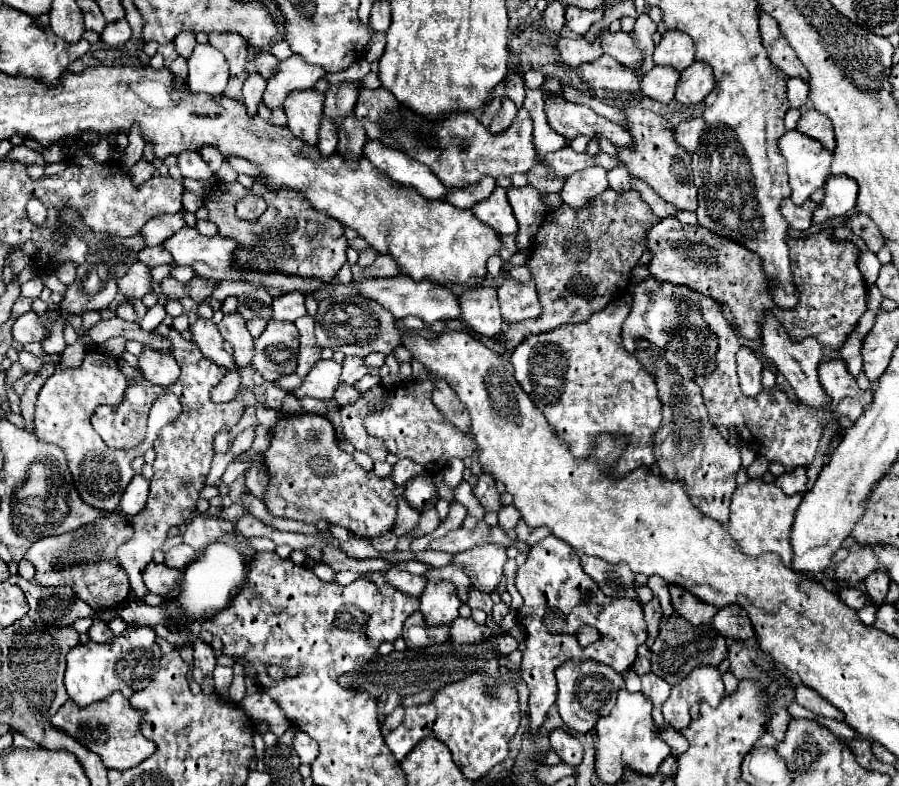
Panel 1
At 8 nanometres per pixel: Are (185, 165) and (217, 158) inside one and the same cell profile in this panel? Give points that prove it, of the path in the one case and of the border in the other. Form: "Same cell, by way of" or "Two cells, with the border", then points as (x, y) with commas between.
Two cells, with the border (198, 151), (202, 156), (202, 159), (206, 163), (208, 163), (208, 166), (210, 166), (210, 168), (214, 172)

